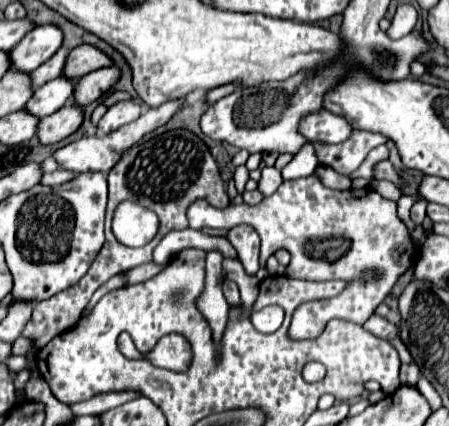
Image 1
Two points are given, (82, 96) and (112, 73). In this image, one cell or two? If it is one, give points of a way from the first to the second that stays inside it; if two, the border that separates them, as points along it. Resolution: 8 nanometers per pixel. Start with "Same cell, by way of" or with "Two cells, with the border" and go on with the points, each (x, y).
Same cell, by way of (93, 78)

